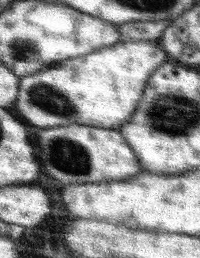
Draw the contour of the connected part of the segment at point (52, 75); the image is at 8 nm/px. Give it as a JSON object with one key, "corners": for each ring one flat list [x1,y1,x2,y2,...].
{"corners":[[122,41,21,77,16,105,20,115,40,129,58,125,116,129,134,116,142,93,149,87,150,77,168,60,168,54,156,41]]}

